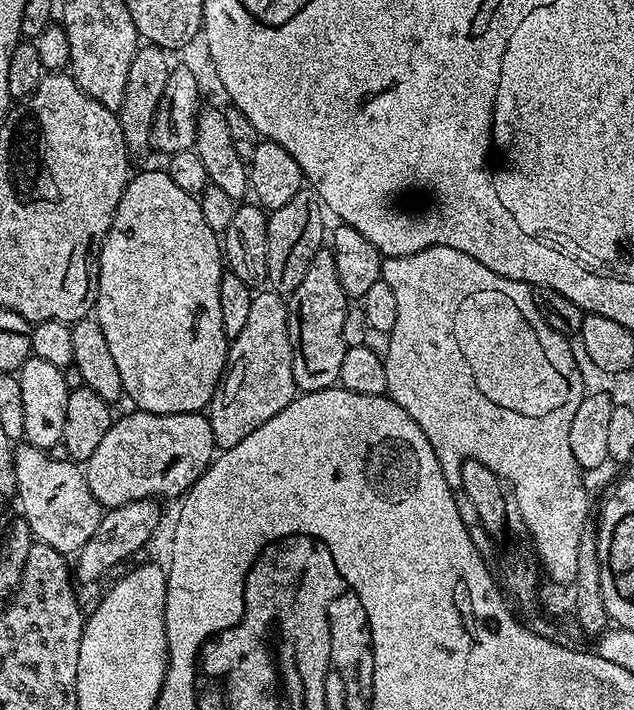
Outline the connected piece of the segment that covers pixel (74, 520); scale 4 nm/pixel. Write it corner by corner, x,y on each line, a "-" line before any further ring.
27,442
19,443
13,451
13,464
15,466
15,480
17,487
17,501
22,506
22,518
30,528
31,535
44,545
70,556
79,553
82,546
93,537
101,521
104,510
94,498
93,492
86,482
83,469
72,460
54,460
48,456
47,451
36,448

